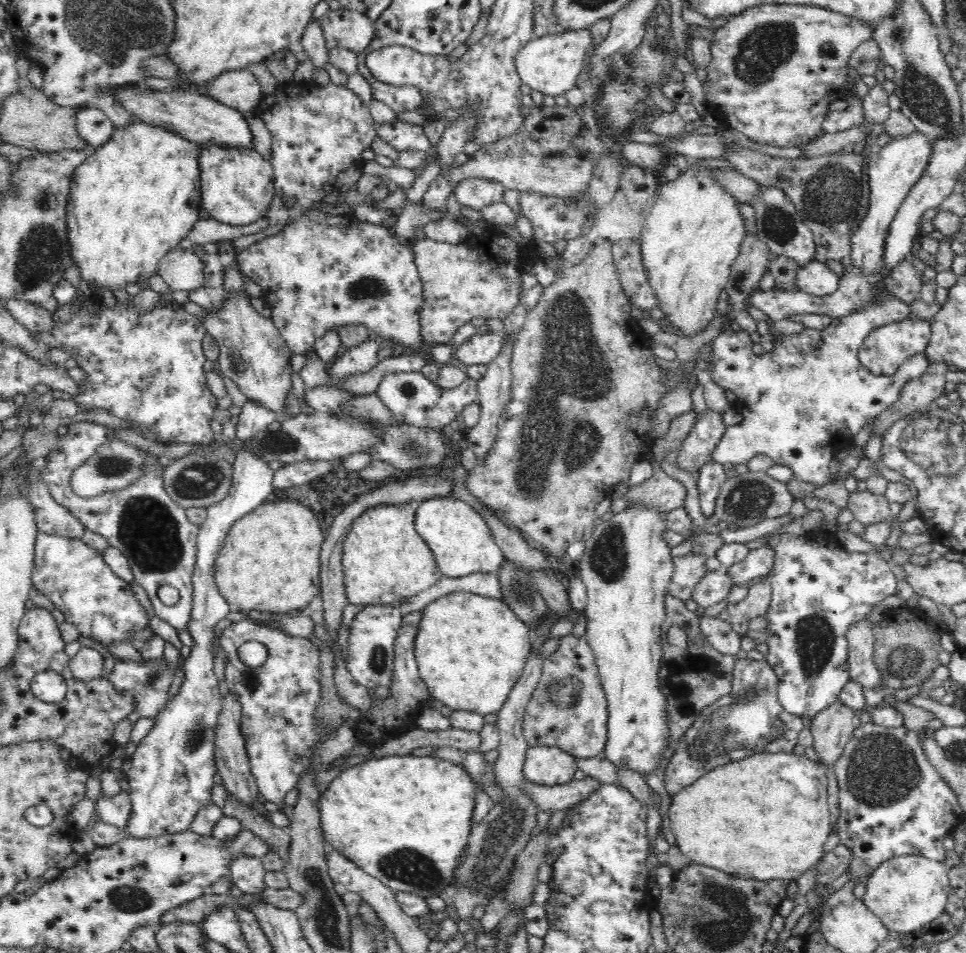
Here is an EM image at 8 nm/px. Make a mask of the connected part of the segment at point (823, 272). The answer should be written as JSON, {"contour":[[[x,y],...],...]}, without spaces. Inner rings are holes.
{"contour":[[[814,260],[798,269],[796,283],[801,291],[823,297],[838,290],[840,279],[827,264]]]}

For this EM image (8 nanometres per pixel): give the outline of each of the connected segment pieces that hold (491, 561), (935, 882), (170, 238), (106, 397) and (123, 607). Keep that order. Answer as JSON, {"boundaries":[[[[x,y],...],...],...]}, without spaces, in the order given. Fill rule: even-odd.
{"boundaries":[[[[448,496],[422,501],[416,510],[415,529],[432,549],[437,567],[444,576],[462,578],[468,574],[496,571],[505,560],[481,514],[460,499]]],[[[905,855],[882,862],[866,883],[863,903],[888,930],[913,933],[936,920],[945,911],[950,892],[950,869],[944,863],[916,855]]],[[[133,120],[130,126],[115,130],[113,138],[106,142],[102,148],[94,150],[94,154],[86,156],[84,162],[78,165],[74,171],[70,184],[68,202],[66,202],[66,240],[70,245],[70,259],[76,269],[80,280],[84,280],[93,286],[96,296],[100,292],[109,290],[125,289],[129,284],[136,284],[140,280],[148,280],[152,275],[158,274],[160,261],[187,237],[187,234],[194,228],[200,216],[201,209],[201,182],[200,169],[198,169],[198,150],[200,145],[190,142],[184,138],[179,138],[176,134],[171,134],[162,128],[149,126],[142,121]]],[[[78,297],[74,300],[77,303],[76,310],[61,305],[53,314],[56,324],[54,330],[36,335],[40,343],[52,349],[58,347],[68,350],[80,363],[79,367],[86,371],[88,381],[82,385],[82,394],[74,398],[75,401],[87,409],[105,411],[148,428],[150,432],[158,434],[162,443],[172,447],[180,447],[183,442],[205,445],[213,442],[217,436],[212,432],[210,422],[218,408],[218,400],[212,395],[204,374],[207,361],[202,347],[207,334],[204,323],[196,315],[186,312],[182,304],[157,306],[150,312],[138,315],[131,303],[117,303],[115,309],[100,307],[99,315],[94,317],[82,309],[81,302],[84,299]]],[[[39,532],[34,544],[33,586],[49,597],[64,613],[66,622],[78,628],[80,636],[97,640],[102,645],[114,640],[128,641],[132,630],[142,630],[149,625],[147,612],[134,597],[130,583],[112,573],[102,553],[82,539]]]]}

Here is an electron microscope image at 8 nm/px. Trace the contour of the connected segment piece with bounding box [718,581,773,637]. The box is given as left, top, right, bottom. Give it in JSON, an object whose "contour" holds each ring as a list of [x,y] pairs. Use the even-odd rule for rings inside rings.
{"contour":[[[769,581],[752,583],[748,586],[748,594],[735,605],[728,605],[726,610],[718,616],[720,620],[732,625],[732,630],[741,637],[749,631],[748,623],[757,617],[765,617],[768,614],[773,593]]]}

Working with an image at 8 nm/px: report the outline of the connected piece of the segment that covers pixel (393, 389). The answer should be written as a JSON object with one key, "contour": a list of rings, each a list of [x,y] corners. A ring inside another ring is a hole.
{"contour":[[[421,372],[389,373],[375,393],[402,423],[420,428],[444,429],[456,420],[466,406],[480,404],[478,383],[479,381],[468,377],[454,389],[443,389],[432,384]]]}

